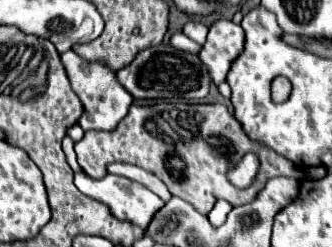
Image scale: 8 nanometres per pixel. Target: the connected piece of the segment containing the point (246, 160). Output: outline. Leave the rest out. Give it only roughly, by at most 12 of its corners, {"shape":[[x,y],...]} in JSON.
{"shape":[[253,153],[227,173],[235,187],[249,187],[259,171]]}

